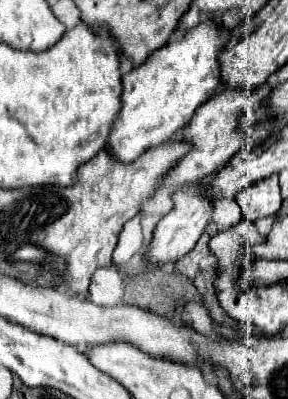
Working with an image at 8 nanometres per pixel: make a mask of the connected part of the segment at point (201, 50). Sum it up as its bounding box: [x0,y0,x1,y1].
[105,22,221,162]

